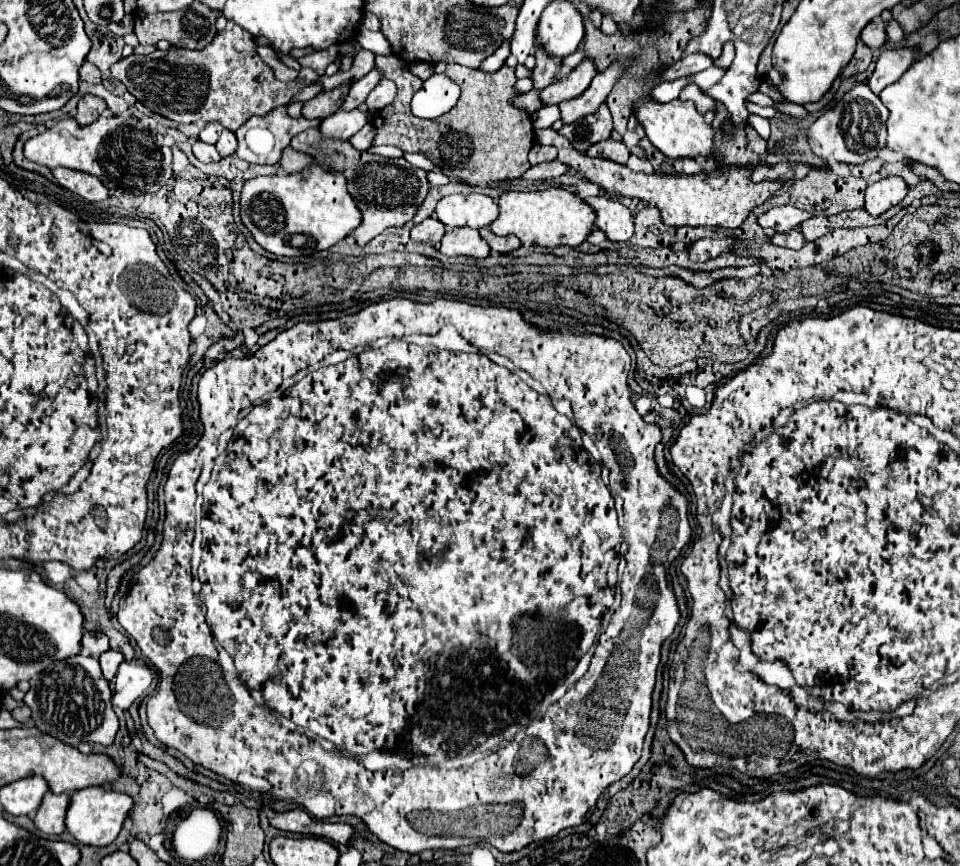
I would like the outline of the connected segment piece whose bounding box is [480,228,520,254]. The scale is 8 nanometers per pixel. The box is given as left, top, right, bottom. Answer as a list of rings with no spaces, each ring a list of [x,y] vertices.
[[[482,228],[480,236],[490,244],[490,248],[494,252],[500,252],[500,254],[508,254],[508,252],[512,252],[512,250],[516,250],[520,246],[520,242],[518,242],[516,236],[496,236],[488,228]]]

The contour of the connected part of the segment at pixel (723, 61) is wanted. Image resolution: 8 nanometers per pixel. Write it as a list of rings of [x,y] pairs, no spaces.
[[[731,41],[724,45],[724,50],[719,58],[715,60],[715,65],[720,68],[729,68],[735,56],[735,48]]]

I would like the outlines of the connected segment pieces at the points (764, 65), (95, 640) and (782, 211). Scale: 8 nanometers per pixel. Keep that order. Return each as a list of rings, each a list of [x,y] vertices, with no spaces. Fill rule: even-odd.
[[[770,40],[770,44],[764,48],[764,52],[762,52],[762,56],[760,56],[760,62],[758,62],[758,74],[762,74],[762,76],[766,76],[766,74],[772,70],[770,54],[772,54],[772,40]]]
[[[84,632],[84,636],[82,636],[82,646],[84,646],[92,656],[98,656],[98,654],[110,650],[110,646],[108,646],[108,636],[102,634],[102,632]]]
[[[774,206],[758,216],[758,224],[762,228],[772,228],[774,232],[786,232],[810,216],[812,216],[810,212],[798,210],[794,206]]]

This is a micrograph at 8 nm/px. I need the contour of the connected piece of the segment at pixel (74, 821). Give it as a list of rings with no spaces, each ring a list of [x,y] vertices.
[[[90,786],[70,794],[70,806],[66,812],[66,830],[80,842],[88,846],[108,846],[116,840],[124,818],[130,814],[132,798],[120,794],[112,788]]]

